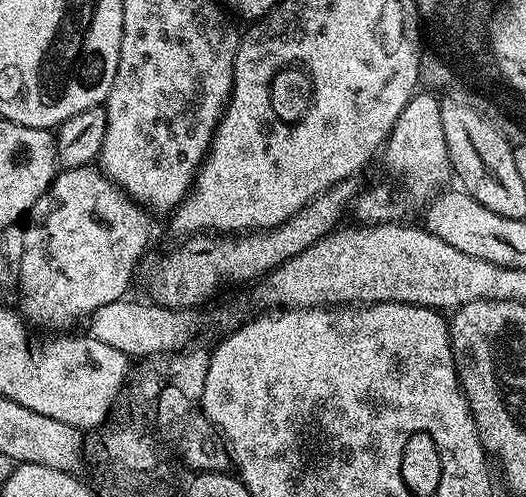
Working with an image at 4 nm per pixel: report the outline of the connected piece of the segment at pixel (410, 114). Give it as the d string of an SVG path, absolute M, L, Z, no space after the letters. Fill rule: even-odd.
M417 92L410 99L408 105L401 111L396 125L390 131L384 144L388 149L388 161L390 169L404 181L414 195L426 195L432 199L439 196L438 189L452 179L452 166L445 137L438 135L438 121L440 117L440 102L437 96Z

